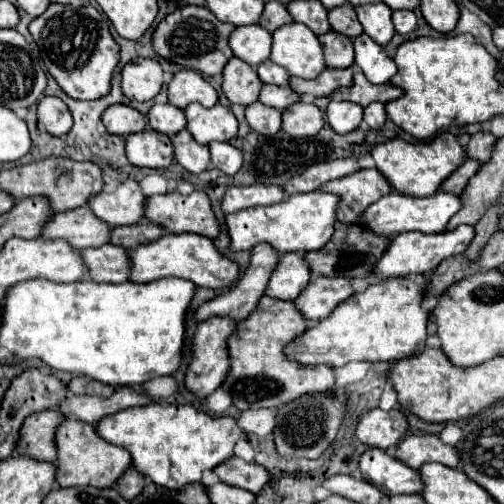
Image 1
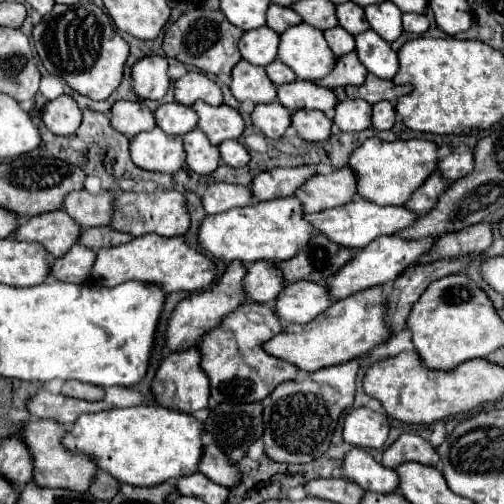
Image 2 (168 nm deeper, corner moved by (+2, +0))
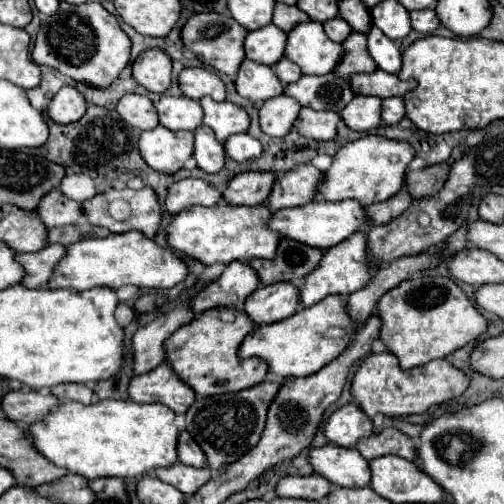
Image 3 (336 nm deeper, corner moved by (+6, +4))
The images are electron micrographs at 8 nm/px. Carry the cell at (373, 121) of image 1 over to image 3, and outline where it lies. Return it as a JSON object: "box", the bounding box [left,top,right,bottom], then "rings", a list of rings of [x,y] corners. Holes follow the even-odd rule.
{"box":[382,98,404,124],"rings":[[[384,98],[382,100],[382,124],[396,124],[404,118],[402,98]]]}

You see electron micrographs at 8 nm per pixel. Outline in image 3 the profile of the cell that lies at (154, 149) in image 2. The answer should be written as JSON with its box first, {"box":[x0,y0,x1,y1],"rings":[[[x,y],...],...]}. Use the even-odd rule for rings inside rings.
{"box":[138,124,194,174],"rings":[[[158,124],[154,130],[140,134],[138,150],[150,168],[164,174],[174,174],[192,156],[194,136],[192,132],[172,132]]]}

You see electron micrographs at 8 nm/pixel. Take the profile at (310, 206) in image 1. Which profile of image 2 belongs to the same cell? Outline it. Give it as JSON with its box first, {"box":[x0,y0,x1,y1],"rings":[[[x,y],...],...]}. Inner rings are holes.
{"box":[198,196,314,264],"rings":[[[296,196],[256,202],[248,208],[232,208],[222,214],[206,216],[198,228],[198,244],[210,252],[216,260],[232,262],[240,260],[242,264],[256,260],[288,260],[296,250],[304,248],[304,242],[312,238],[314,230],[308,222],[302,220],[304,212],[300,200]]]}

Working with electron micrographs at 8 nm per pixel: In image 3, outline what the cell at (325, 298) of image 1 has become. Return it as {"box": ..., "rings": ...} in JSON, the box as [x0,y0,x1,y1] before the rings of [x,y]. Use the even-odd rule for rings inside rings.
{"box":[244,282,302,324],"rings":[[[276,282],[258,288],[244,304],[244,312],[256,324],[272,324],[294,316],[302,308],[300,290],[290,282]]]}

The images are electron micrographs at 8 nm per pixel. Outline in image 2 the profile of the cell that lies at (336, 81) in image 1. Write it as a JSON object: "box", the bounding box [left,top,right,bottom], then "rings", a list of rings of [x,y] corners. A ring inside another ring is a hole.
{"box":[316,52,368,88],"rings":[[[350,52],[350,54],[340,56],[334,70],[328,76],[316,80],[316,84],[328,86],[328,88],[340,88],[340,86],[350,86],[350,84],[360,86],[366,80],[366,74],[368,74],[368,70],[358,60],[358,54]]]}

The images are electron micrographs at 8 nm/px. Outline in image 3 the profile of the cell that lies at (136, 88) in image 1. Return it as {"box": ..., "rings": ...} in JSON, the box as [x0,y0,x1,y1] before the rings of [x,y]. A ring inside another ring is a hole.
{"box":[132,48,172,94],"rings":[[[158,48],[140,52],[132,64],[134,80],[148,92],[162,94],[170,86],[170,74],[172,74],[172,60]]]}

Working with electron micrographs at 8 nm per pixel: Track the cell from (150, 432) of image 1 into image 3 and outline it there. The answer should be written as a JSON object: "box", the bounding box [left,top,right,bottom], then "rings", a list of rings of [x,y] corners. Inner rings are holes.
{"box":[32,400,178,480],"rings":[[[100,400],[94,404],[64,402],[42,422],[32,424],[34,446],[56,466],[68,468],[88,480],[140,478],[156,468],[178,462],[176,414],[164,404],[138,404],[132,400]]]}

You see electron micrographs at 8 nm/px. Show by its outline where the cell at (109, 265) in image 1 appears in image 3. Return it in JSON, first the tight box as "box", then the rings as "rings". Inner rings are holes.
{"box":[16,244,66,288],"rings":[[[48,244],[44,250],[34,254],[16,254],[16,260],[26,270],[22,284],[28,288],[46,286],[54,274],[56,264],[60,262],[60,258],[64,258],[64,254],[66,254],[66,246],[62,244]]]}

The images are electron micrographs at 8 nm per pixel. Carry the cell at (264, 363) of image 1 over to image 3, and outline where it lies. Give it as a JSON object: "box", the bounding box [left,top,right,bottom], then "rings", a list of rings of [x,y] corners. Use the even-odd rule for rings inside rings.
{"box":[166,308,268,396],"rings":[[[212,308],[196,316],[190,324],[180,326],[166,340],[166,360],[172,364],[178,378],[190,384],[196,394],[216,396],[226,392],[240,392],[260,384],[268,374],[268,364],[262,358],[240,358],[238,348],[242,338],[254,330],[256,324],[244,310]]]}

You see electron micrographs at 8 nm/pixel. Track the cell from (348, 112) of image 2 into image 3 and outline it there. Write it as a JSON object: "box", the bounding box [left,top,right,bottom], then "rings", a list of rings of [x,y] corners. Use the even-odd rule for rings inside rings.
{"box":[340,96,380,132],"rings":[[[354,96],[352,102],[340,112],[340,118],[350,130],[370,132],[380,126],[380,98],[376,96]]]}

